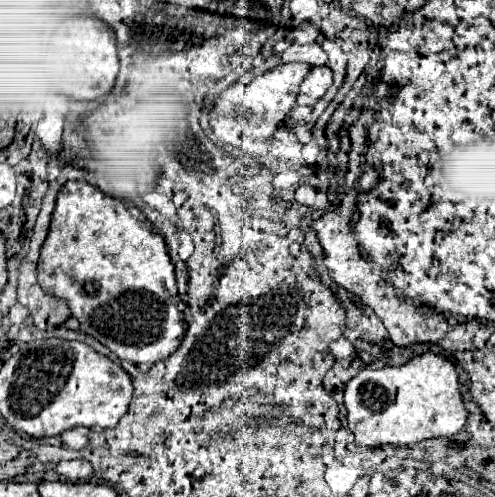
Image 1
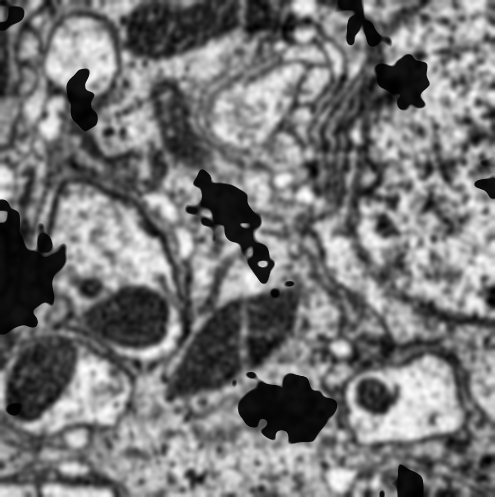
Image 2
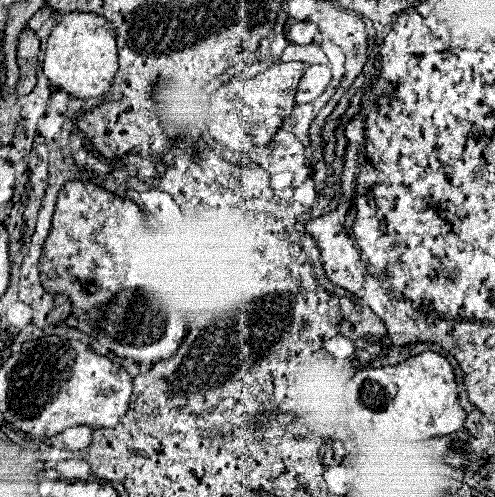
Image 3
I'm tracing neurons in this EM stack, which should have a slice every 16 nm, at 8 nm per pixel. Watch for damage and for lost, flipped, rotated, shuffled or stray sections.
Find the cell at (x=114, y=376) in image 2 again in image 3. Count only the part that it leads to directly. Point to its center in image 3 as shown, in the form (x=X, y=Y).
(x=52, y=384)

